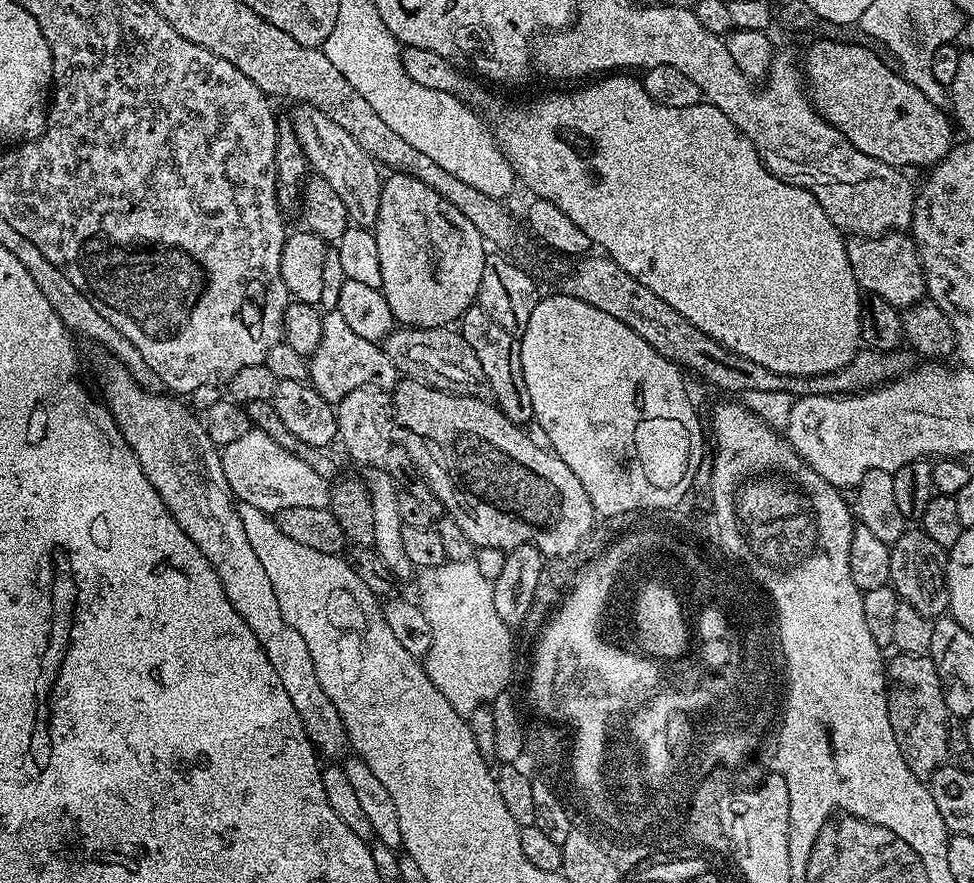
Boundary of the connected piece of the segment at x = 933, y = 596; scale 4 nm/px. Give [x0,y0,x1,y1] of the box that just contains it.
[890,526,948,618]

